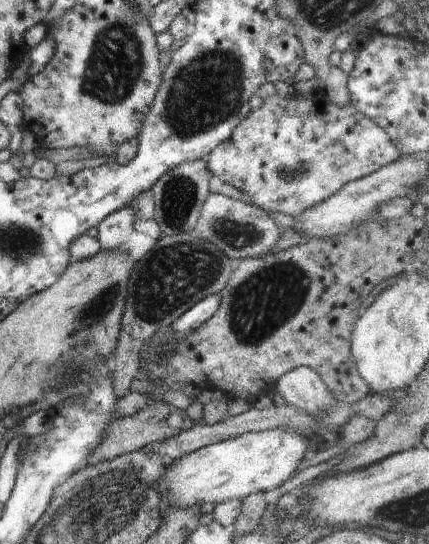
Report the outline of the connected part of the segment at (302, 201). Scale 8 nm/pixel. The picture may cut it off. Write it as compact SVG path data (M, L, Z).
M276 93L263 101L261 108L250 112L233 130L232 136L221 142L205 162L211 175L245 193L248 202L267 213L280 212L297 219L308 209L328 200L350 181L364 178L400 158L399 150L393 147L388 135L351 104L338 108L327 102L321 108L313 97L297 93L287 98Z

